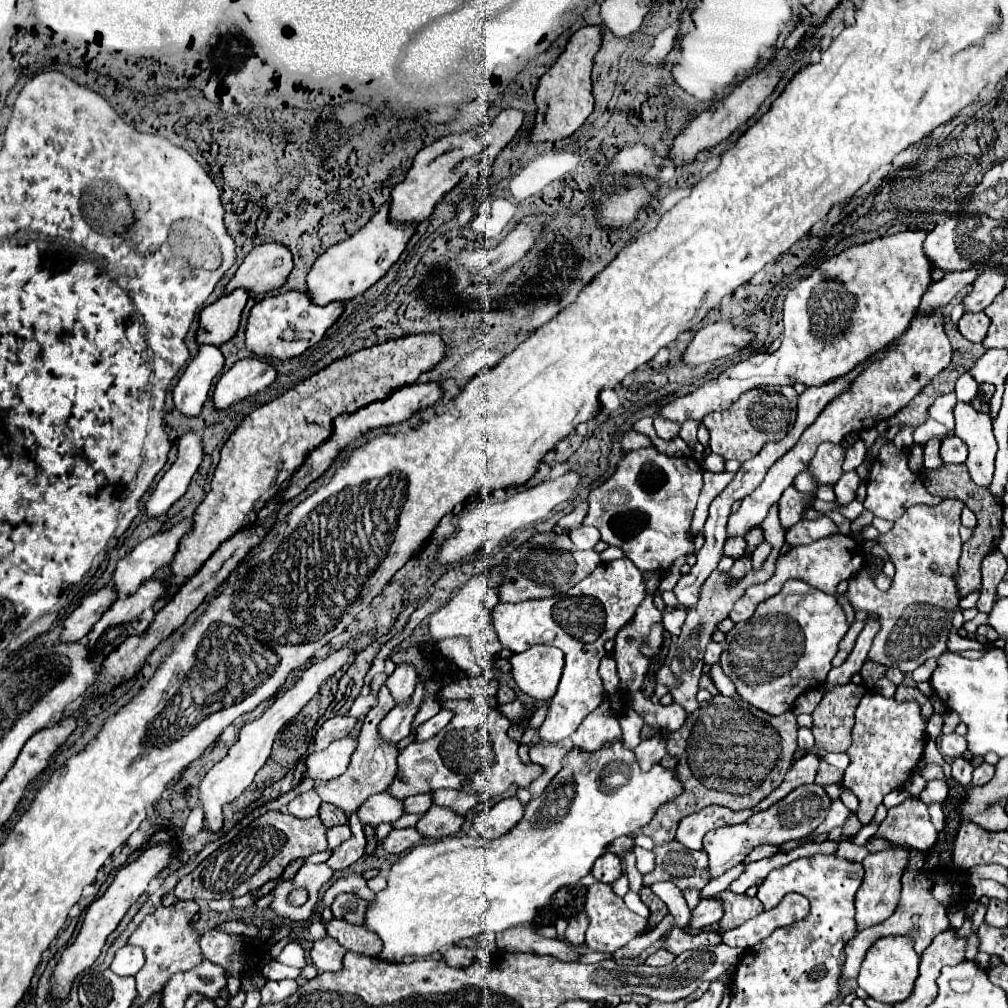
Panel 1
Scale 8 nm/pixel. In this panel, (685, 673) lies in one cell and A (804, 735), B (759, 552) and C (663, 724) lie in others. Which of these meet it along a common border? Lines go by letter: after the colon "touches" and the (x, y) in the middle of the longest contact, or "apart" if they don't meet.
A: apart
B: touches (767, 556)
C: touches (681, 707)

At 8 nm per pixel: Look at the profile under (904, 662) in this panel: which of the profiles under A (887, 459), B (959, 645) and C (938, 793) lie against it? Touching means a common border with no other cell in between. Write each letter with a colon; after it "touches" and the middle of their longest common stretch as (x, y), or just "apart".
A: touches (914, 505)
B: touches (948, 640)
C: apart

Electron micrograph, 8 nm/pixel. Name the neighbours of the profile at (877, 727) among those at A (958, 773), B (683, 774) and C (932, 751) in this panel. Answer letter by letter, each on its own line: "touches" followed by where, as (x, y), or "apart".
A: apart
B: apart
C: touches (923, 749)

